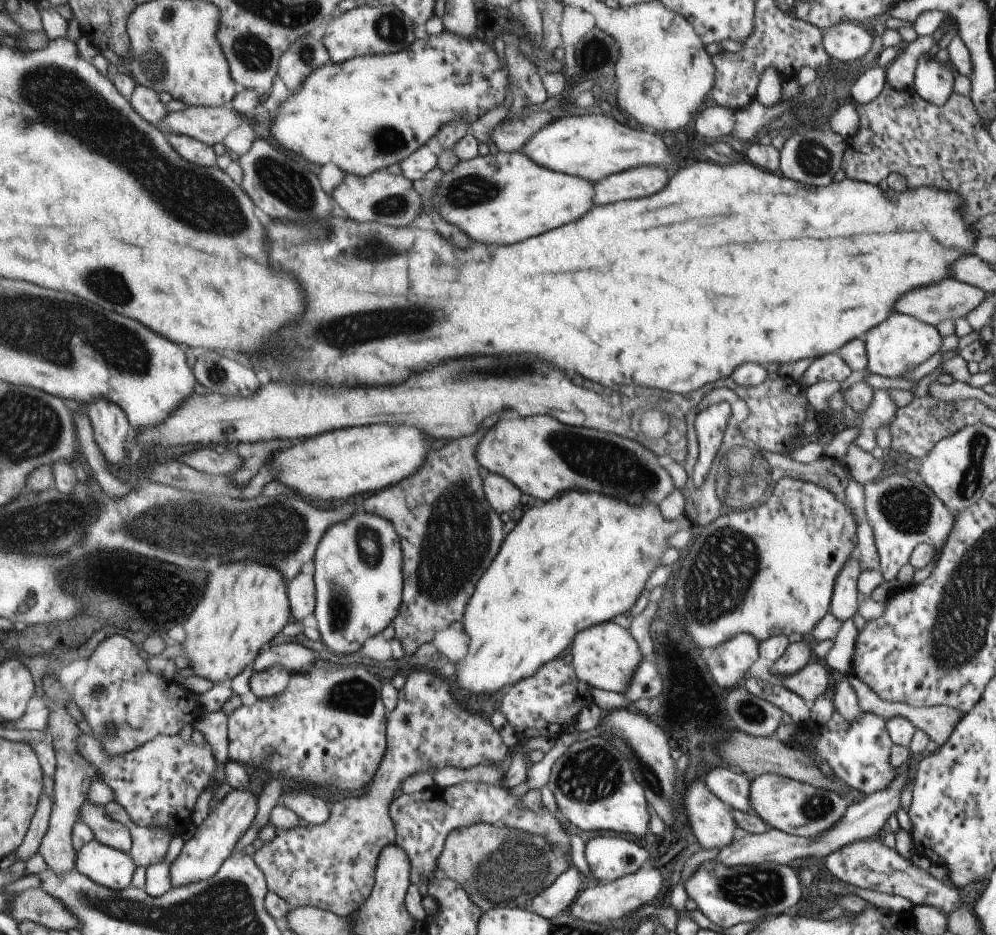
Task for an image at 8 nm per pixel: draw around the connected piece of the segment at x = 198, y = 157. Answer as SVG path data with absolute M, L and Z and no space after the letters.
M183 135L167 137L172 149L183 159L195 166L217 167L217 156L212 147Z

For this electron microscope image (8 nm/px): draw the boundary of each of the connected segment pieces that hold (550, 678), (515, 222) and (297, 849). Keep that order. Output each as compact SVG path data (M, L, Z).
M558 658L550 664L546 664L546 668L542 668L542 672L538 672L538 676L534 676L530 680L522 680L522 684L514 684L502 698L501 711L518 737L546 738L546 740L556 741L569 727L575 725L583 707L594 704L590 688L588 684L577 678L572 664L566 664L563 658Z
M499 150L497 154L479 155L456 163L449 172L444 173L439 185L435 185L432 196L422 197L421 214L432 219L432 212L437 213L448 225L464 230L464 234L474 242L512 244L578 220L578 216L589 212L596 206L593 202L593 184L592 181L538 167L521 151L508 153Z
M409 666L405 669L406 684L398 690L395 710L387 716L387 750L377 774L362 793L346 795L329 806L329 818L323 824L296 825L264 843L258 851L251 851L253 860L262 870L269 891L278 894L288 905L294 907L317 907L340 917L350 915L371 894L375 884L376 868L383 851L396 839L390 819L390 806L400 793L401 785L416 772L437 771L445 767L469 769L476 765L496 765L509 753L499 733L493 728L490 718L466 712L454 704L450 686L446 680Z

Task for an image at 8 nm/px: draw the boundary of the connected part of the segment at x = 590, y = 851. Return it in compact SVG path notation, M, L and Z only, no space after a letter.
M596 836L584 848L594 878L613 882L635 874L648 864L649 853L622 836Z

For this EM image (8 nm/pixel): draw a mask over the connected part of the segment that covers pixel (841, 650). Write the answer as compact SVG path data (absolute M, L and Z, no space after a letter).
M852 618L845 621L834 645L824 659L824 664L836 674L847 675L851 671L852 652L858 631Z

